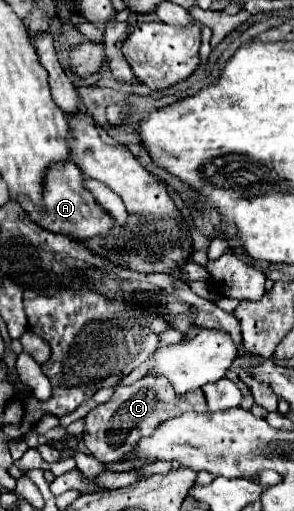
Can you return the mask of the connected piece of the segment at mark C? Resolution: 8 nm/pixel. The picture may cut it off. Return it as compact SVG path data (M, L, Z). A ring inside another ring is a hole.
M148 375L134 385L118 385L114 389L114 395L108 403L92 409L88 413L86 421L86 431L84 431L84 443L88 451L100 461L100 463L118 463L128 459L138 441L142 437L150 437L158 425L164 421L178 417L186 411L196 411L196 413L208 413L206 397L202 389L194 389L184 393L182 397L176 395L168 379ZM110 419L112 419L112 429L110 429Z

